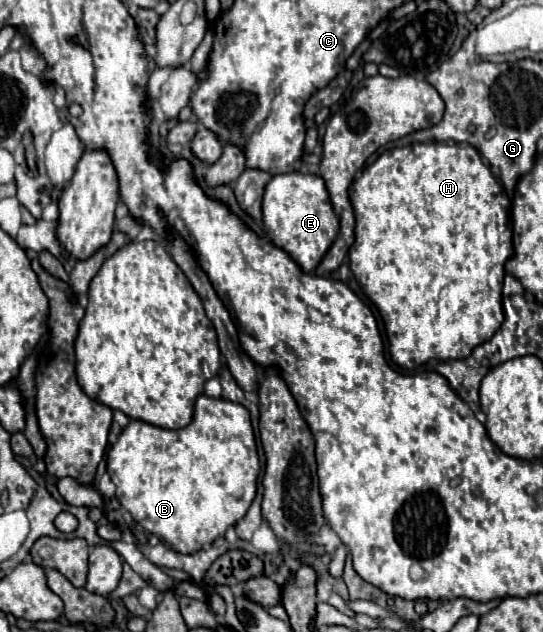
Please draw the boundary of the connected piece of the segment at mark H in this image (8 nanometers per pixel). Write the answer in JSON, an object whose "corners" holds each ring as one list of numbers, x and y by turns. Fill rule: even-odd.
{"corners":[[429,141,396,147,379,155,379,159,365,167,361,177,355,179,349,187,349,199,355,209,355,243,349,249,349,267,357,281,361,283,365,295,377,305,381,319,385,323,385,333,389,339,391,361,407,371,417,365,427,363,429,359,465,359,471,355,473,347,485,343,503,323,503,303,501,287,505,277,505,261,513,253,511,243,511,201,505,195,501,183,493,177,491,169,483,163,479,151,467,143]]}

